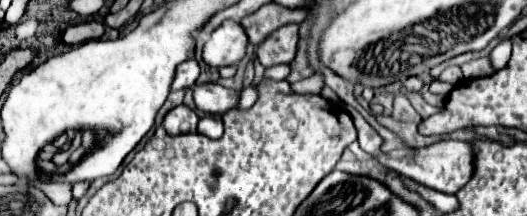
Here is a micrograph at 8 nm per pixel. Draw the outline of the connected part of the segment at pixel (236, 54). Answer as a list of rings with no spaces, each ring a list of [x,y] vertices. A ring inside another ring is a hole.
[[[224,21],[202,47],[202,59],[212,67],[236,65],[246,53],[248,37],[240,23]]]

